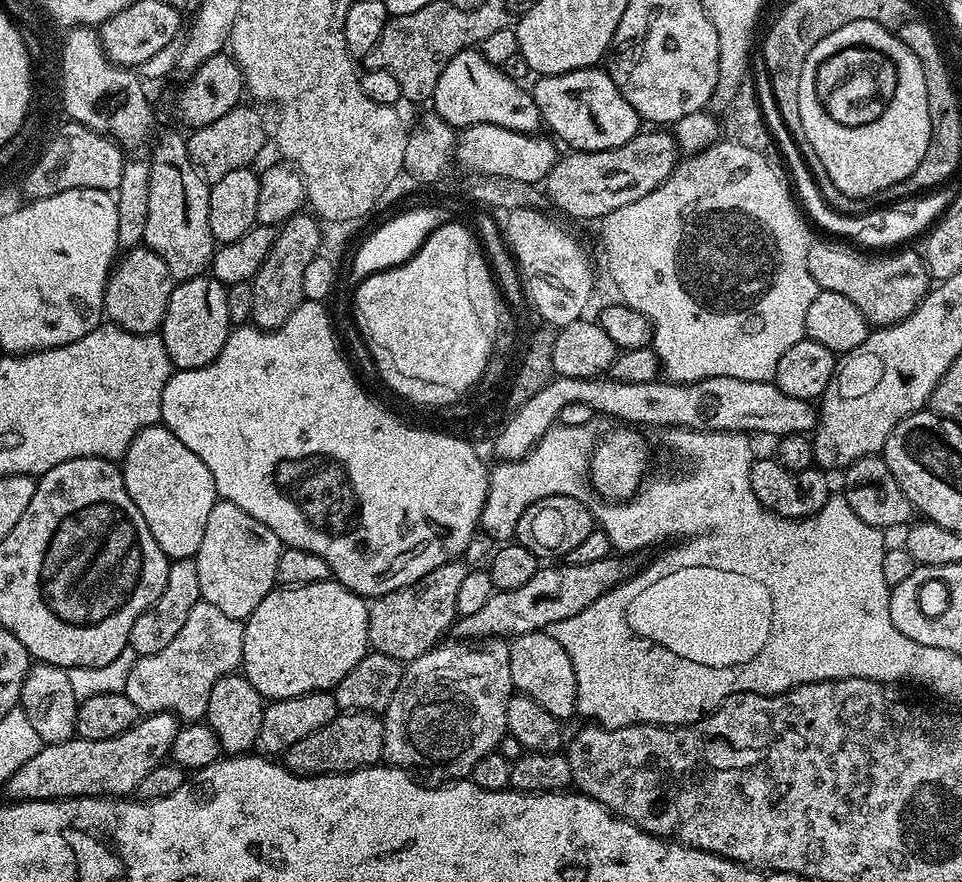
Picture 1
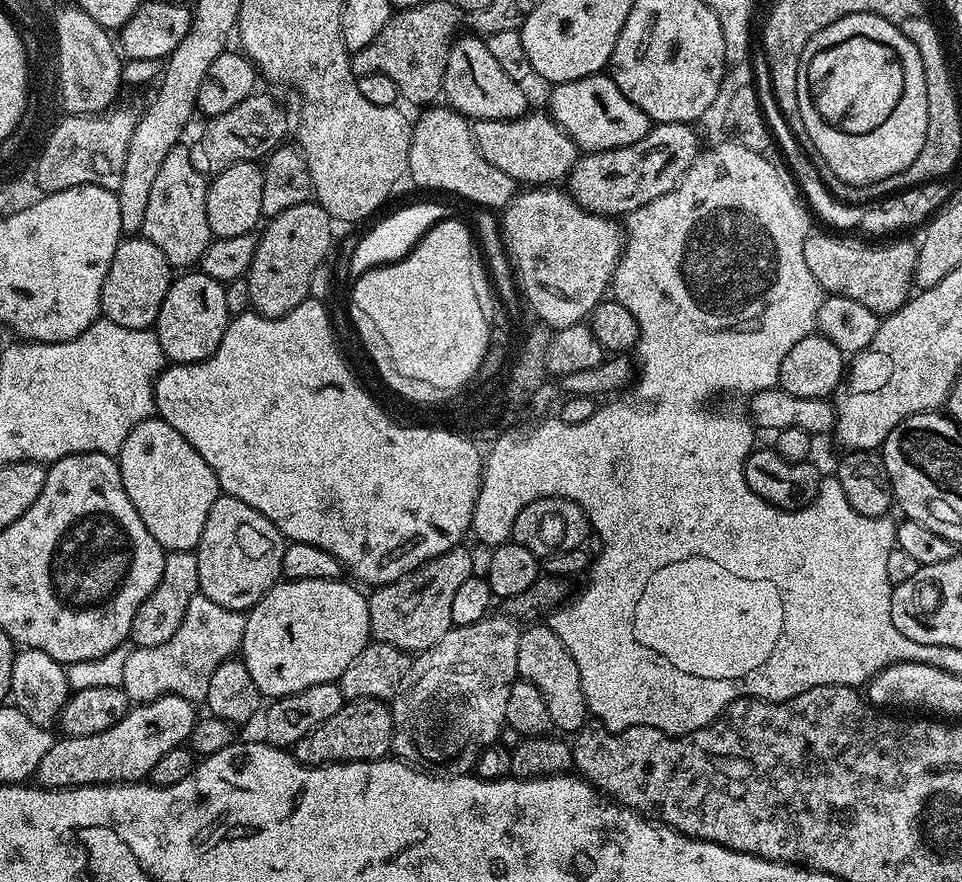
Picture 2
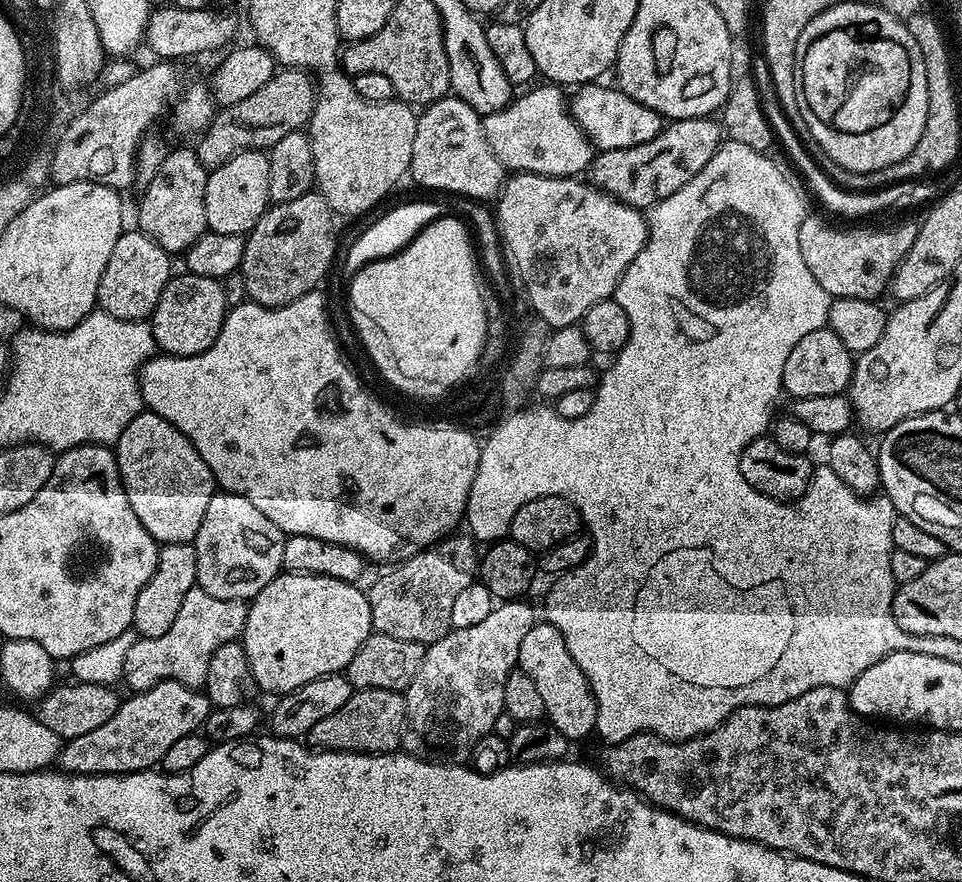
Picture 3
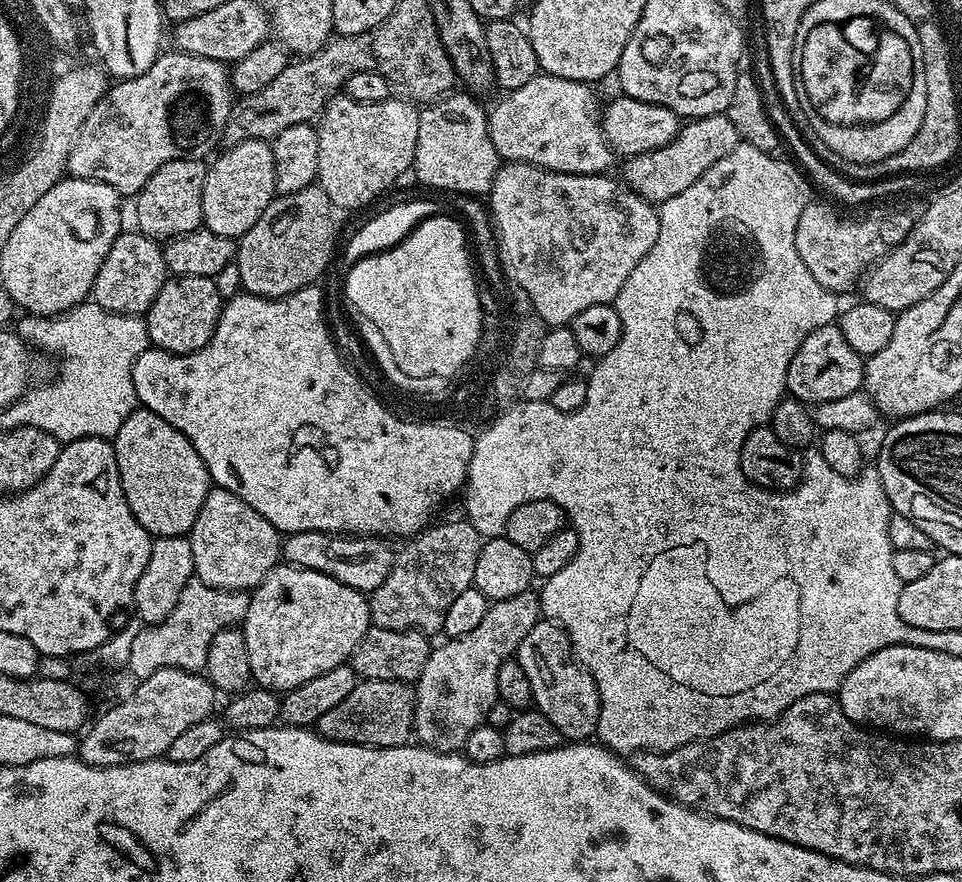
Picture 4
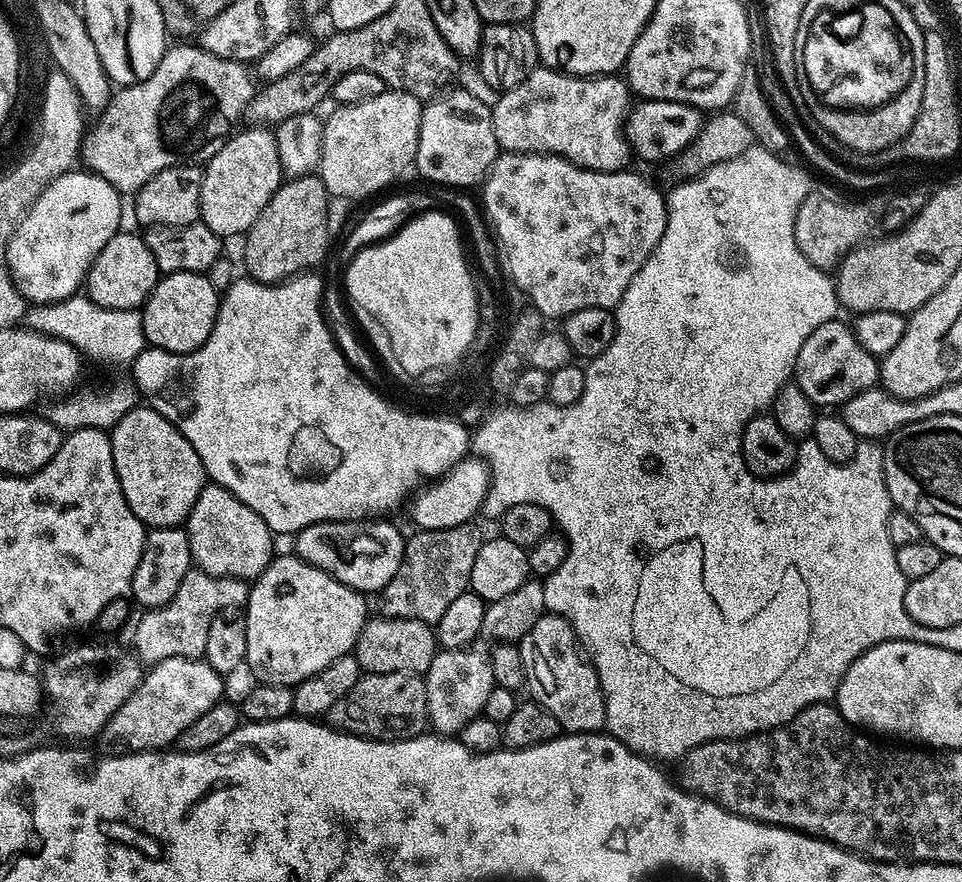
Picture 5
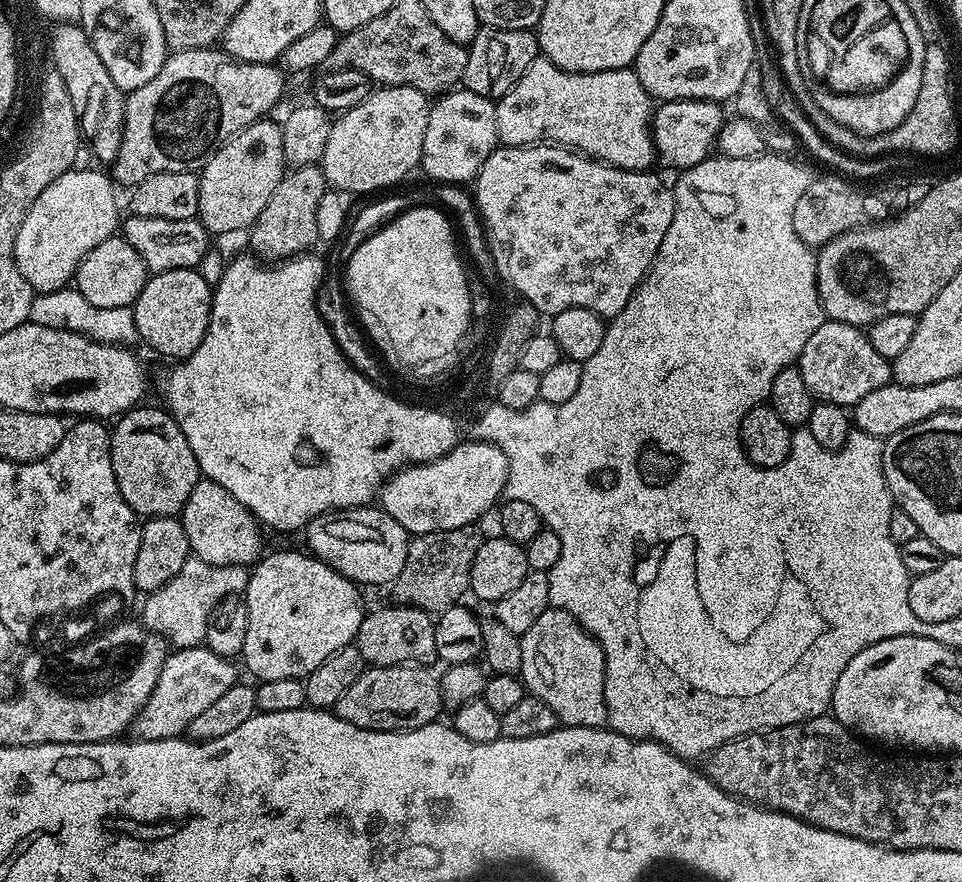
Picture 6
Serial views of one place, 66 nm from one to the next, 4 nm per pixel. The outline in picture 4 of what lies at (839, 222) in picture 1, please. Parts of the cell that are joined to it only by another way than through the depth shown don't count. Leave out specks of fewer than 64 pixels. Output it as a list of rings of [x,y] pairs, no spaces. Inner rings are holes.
[[[763,46],[757,47],[756,57],[752,60],[750,65],[751,71],[758,82],[758,90],[762,94],[762,102],[768,111],[768,117],[771,118],[772,124],[779,131],[783,143],[788,144],[788,148],[793,152],[795,163],[810,177],[811,183],[817,189],[820,188],[824,192],[829,192],[833,201],[839,202],[844,206],[864,206],[869,202],[875,201],[877,198],[888,198],[893,194],[904,194],[904,184],[908,184],[907,178],[902,175],[898,177],[887,176],[885,180],[852,180],[848,179],[842,173],[830,170],[830,166],[826,166],[826,162],[822,162],[814,150],[810,150],[810,146],[802,138],[800,127],[792,123],[792,115],[788,112],[788,107],[784,105],[782,94],[778,90],[778,86],[774,82],[774,70],[768,61],[768,52]]]

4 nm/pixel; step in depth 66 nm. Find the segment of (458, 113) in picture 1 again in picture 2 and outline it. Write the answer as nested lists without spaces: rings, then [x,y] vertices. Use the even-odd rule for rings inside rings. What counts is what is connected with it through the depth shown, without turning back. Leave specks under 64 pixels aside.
[[[476,34],[464,35],[457,35],[456,39],[453,40],[452,45],[450,45],[450,54],[446,58],[442,96],[447,107],[460,112],[472,122],[478,120],[516,120],[519,116],[525,115],[529,111],[528,96],[520,89],[523,87],[510,78],[510,74],[506,74],[498,67],[498,61],[490,55],[487,39]]]

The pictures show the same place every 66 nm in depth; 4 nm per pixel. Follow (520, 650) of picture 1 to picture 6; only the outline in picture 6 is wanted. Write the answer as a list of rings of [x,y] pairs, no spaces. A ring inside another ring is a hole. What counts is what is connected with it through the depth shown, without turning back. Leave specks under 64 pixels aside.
[[[550,606],[539,616],[538,622],[520,636],[520,645],[522,666],[518,675],[525,689],[546,702],[561,725],[569,728],[602,728],[607,725],[604,651],[577,622],[574,614]]]

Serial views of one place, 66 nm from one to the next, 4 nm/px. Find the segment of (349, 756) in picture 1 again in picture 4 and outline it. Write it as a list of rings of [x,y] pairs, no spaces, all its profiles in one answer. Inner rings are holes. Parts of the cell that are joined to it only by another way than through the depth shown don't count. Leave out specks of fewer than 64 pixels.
[[[360,680],[338,706],[322,714],[315,731],[334,742],[367,748],[397,748],[409,743],[414,733],[416,690],[407,680]]]

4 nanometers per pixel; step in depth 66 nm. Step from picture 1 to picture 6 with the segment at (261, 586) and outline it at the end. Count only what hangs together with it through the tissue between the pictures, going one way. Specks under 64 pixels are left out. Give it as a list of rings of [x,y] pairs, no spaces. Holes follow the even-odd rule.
[[[200,479],[194,490],[190,490],[190,498],[186,498],[186,506],[178,519],[184,524],[186,538],[192,547],[191,555],[202,558],[202,562],[210,562],[216,566],[252,566],[261,559],[261,525],[252,511],[242,506],[242,502],[238,502],[238,498],[230,494],[230,490],[218,486],[218,482]]]

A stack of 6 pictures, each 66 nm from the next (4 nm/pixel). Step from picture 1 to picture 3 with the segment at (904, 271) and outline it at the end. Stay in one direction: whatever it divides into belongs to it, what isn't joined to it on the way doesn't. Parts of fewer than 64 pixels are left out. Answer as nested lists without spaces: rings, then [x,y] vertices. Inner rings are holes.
[[[809,214],[802,226],[798,226],[798,250],[802,250],[802,259],[810,269],[810,274],[814,274],[818,286],[822,286],[822,290],[826,290],[829,296],[879,301],[880,295],[889,291],[896,265],[903,262],[906,254],[910,254],[910,246],[914,246],[914,238],[918,238],[920,220],[912,216],[914,215],[905,215],[905,220],[900,220],[889,228],[848,228],[843,232],[842,229],[827,224],[822,217]]]

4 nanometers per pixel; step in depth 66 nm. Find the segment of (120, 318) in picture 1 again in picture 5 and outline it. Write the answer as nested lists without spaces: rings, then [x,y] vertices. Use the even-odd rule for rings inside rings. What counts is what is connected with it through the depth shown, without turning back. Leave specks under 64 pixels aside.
[[[121,230],[110,238],[110,242],[106,242],[106,246],[102,246],[102,254],[94,258],[88,271],[86,295],[98,306],[110,310],[140,310],[161,275],[158,262],[154,262],[154,254],[150,254],[150,246],[146,246],[143,235],[135,236],[132,232]]]

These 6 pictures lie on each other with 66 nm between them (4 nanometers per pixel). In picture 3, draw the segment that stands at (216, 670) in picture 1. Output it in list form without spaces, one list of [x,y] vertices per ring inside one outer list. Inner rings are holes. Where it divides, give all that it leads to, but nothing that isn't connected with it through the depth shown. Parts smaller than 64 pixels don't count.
[[[199,586],[192,588],[190,594],[186,594],[186,598],[182,601],[182,606],[178,610],[178,618],[174,618],[166,634],[161,634],[158,638],[141,636],[127,651],[123,683],[128,683],[133,693],[145,692],[163,680],[173,680],[191,688],[200,688],[206,682],[206,670],[210,670],[210,658],[214,658],[214,650],[218,650],[218,646],[231,640],[240,640],[244,634],[247,617],[248,604],[245,601],[214,598],[214,594],[206,594],[206,590],[202,590]]]

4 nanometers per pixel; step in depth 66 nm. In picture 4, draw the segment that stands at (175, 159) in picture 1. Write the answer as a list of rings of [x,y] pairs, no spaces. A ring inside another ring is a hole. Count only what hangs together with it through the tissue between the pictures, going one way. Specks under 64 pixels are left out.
[[[200,158],[166,162],[146,182],[146,186],[135,197],[135,227],[153,238],[171,238],[190,234],[204,223],[202,218],[202,186],[208,173],[208,164]]]

